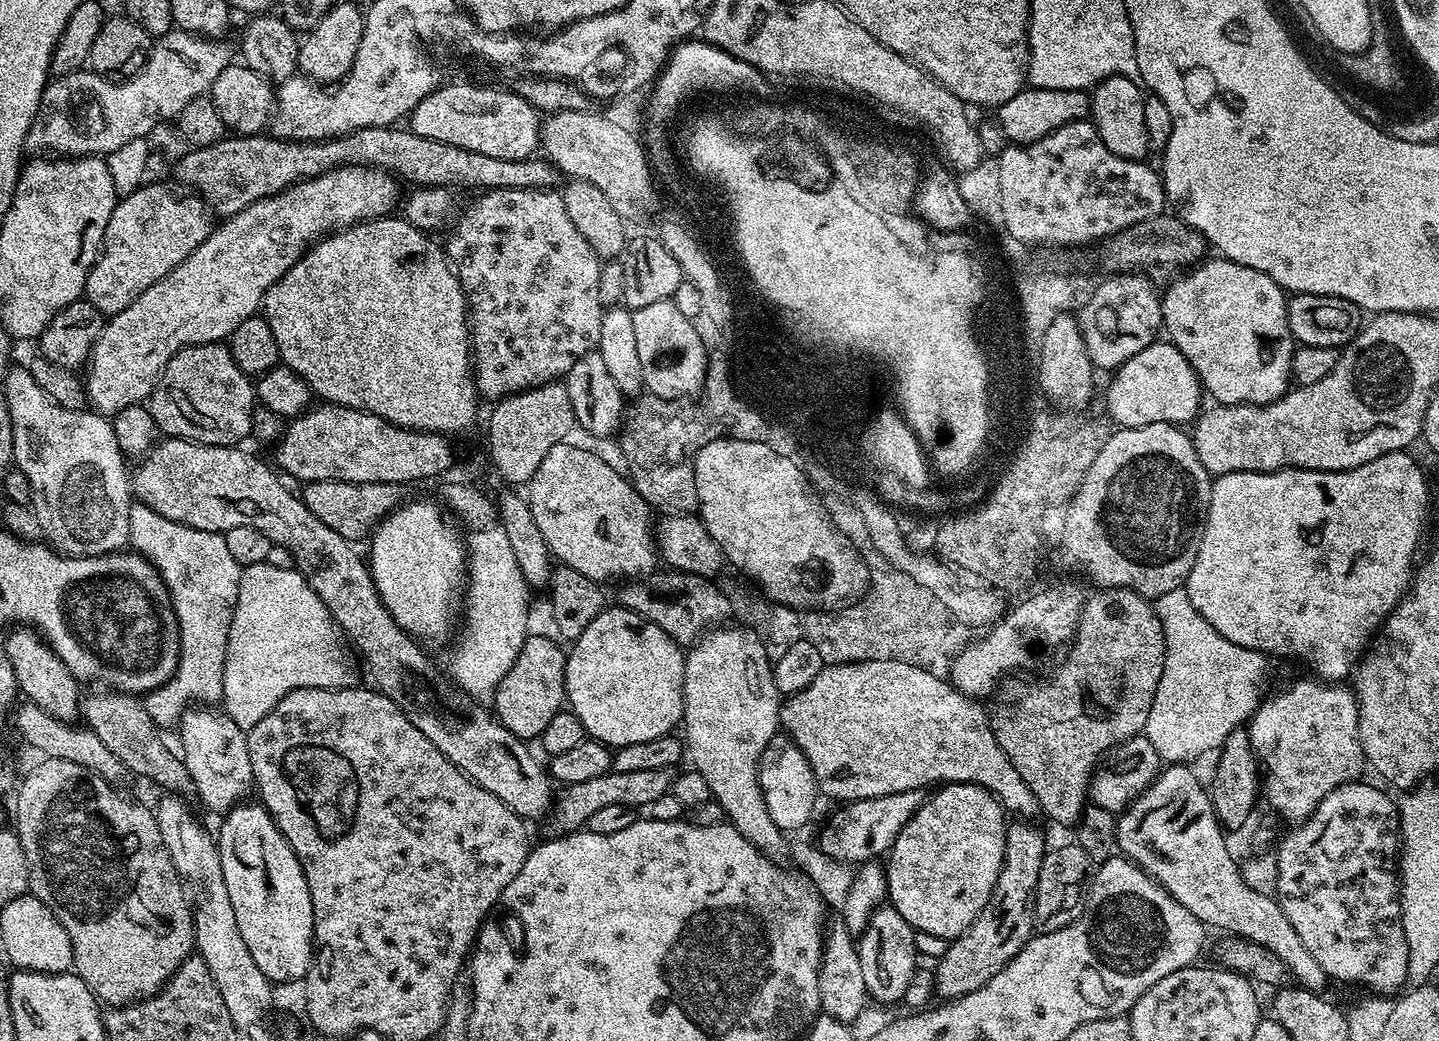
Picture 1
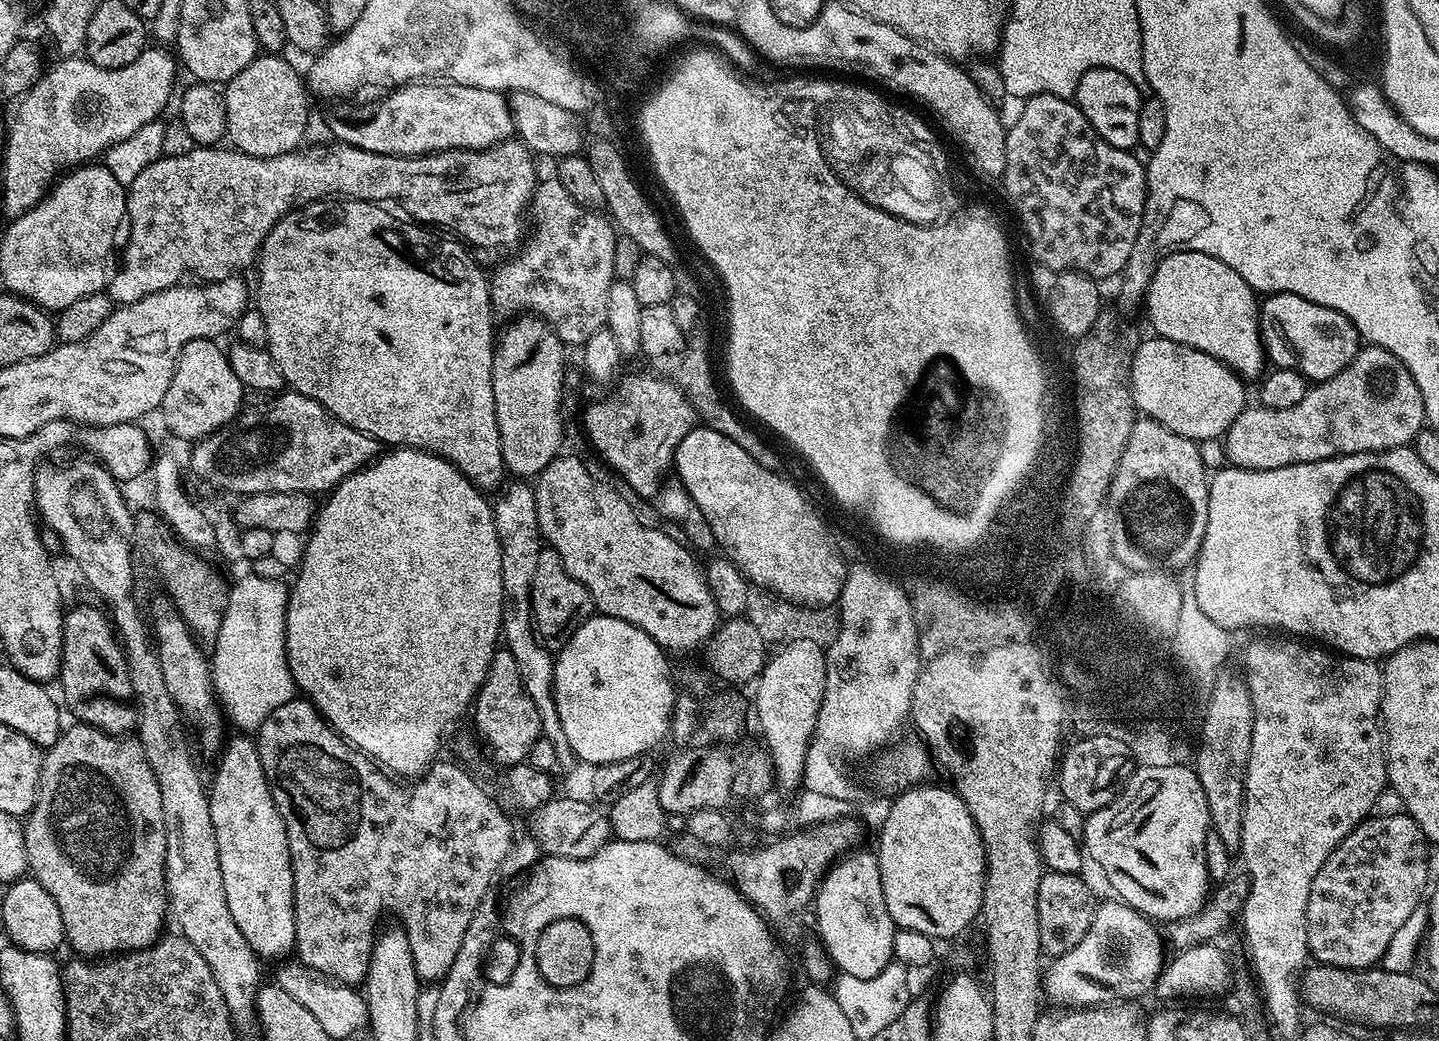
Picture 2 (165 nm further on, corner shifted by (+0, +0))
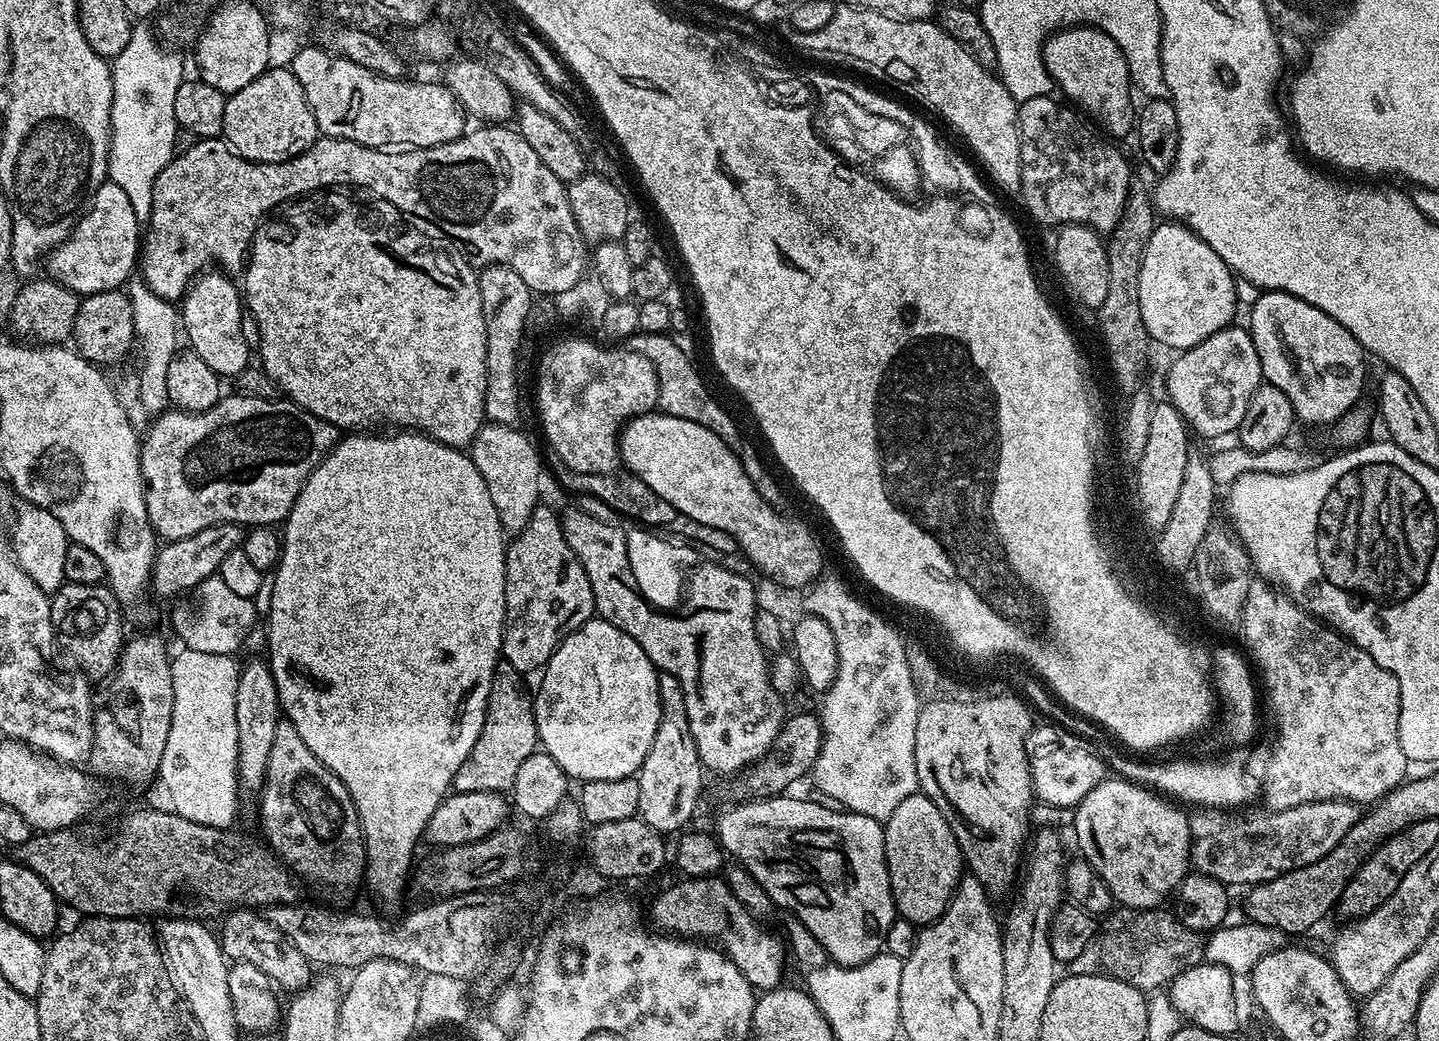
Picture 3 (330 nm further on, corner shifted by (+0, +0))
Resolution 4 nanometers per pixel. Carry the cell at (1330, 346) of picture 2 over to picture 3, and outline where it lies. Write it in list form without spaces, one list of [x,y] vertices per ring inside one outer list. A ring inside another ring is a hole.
[[[1265,291],[1252,304],[1252,324],[1250,331],[1254,346],[1257,347],[1258,358],[1261,359],[1263,379],[1282,390],[1290,400],[1295,419],[1301,424],[1325,424],[1331,426],[1342,414],[1361,403],[1364,392],[1364,360],[1366,353],[1363,346],[1330,314],[1318,310],[1318,306],[1310,306],[1310,302],[1302,302],[1302,298],[1294,298],[1289,292]]]

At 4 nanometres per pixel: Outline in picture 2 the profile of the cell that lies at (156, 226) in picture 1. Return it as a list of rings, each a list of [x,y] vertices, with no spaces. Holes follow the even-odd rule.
[[[516,138],[489,148],[451,148],[448,152],[429,152],[427,156],[374,154],[343,142],[332,142],[329,148],[302,151],[268,159],[248,156],[231,146],[197,146],[190,150],[190,154],[163,155],[146,166],[146,170],[142,170],[142,174],[138,174],[138,178],[126,188],[128,245],[124,248],[120,269],[111,273],[106,284],[113,305],[138,302],[138,298],[173,288],[185,278],[211,282],[235,276],[241,271],[239,268],[257,259],[268,231],[286,213],[329,198],[397,204],[405,217],[459,238],[485,265],[492,266],[505,259],[521,243],[524,220],[526,224],[526,213],[538,183],[533,153]]]

